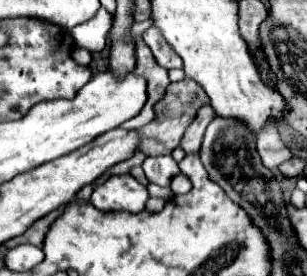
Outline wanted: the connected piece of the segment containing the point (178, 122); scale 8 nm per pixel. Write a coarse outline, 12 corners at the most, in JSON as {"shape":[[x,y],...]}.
{"shape":[[192,79],[170,83],[156,117],[138,129],[136,153],[172,153],[206,93]]}

